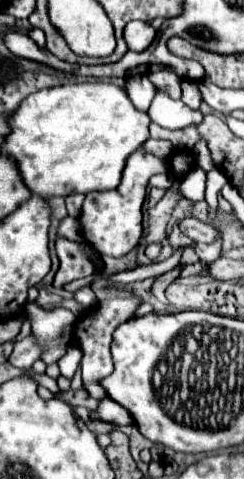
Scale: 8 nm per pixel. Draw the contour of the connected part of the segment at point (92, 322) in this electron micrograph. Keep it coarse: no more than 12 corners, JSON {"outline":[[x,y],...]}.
{"outline":[[116,298],[76,320],[74,342],[88,394],[106,396],[112,332],[140,300]]}

